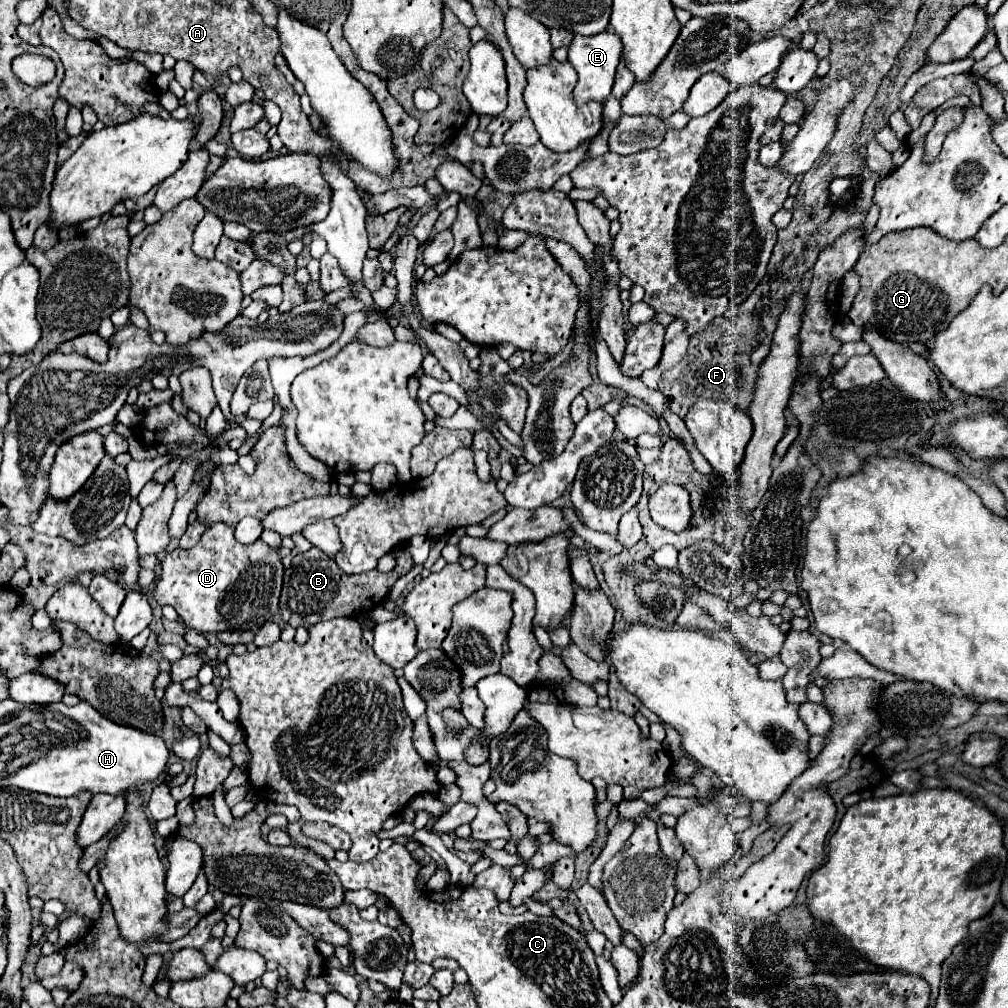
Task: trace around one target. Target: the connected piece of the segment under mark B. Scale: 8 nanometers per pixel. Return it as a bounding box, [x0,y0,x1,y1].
[280,547,414,627]

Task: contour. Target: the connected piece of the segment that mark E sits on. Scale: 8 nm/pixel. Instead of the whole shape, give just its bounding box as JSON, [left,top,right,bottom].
[568,31,622,103]

